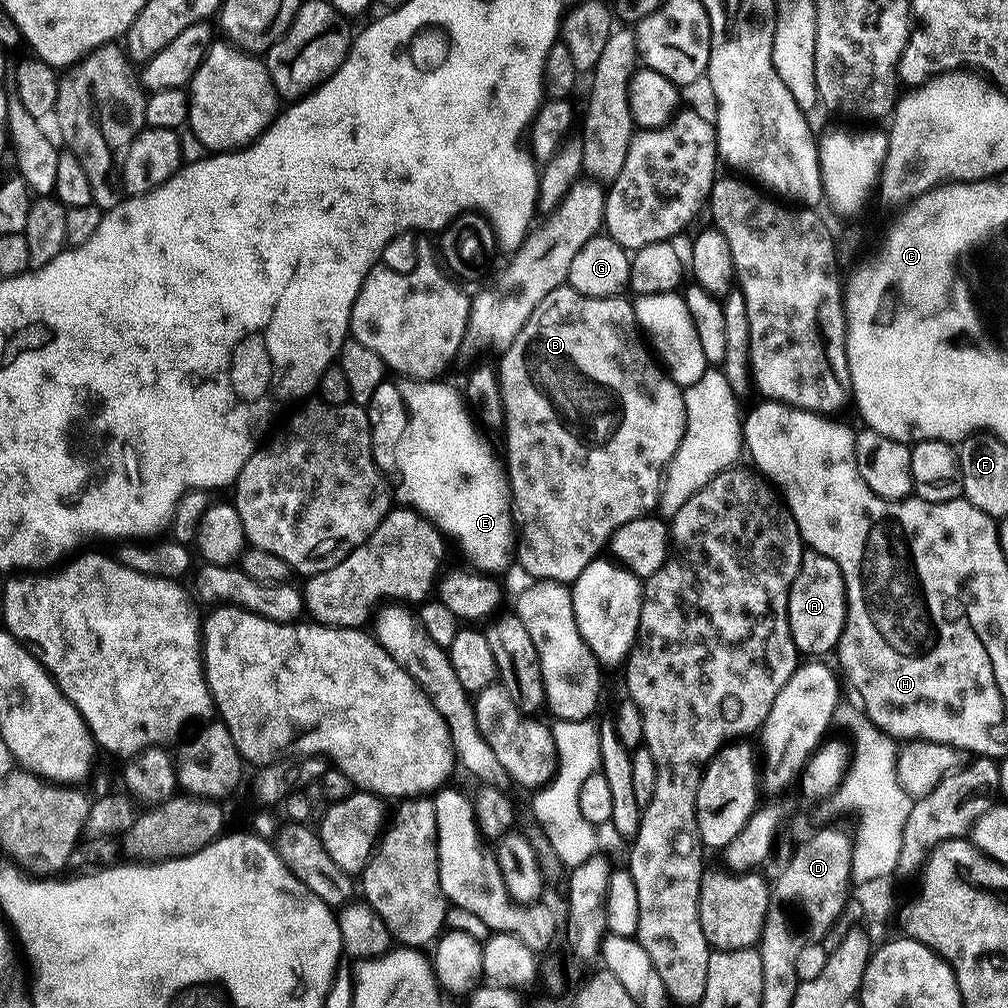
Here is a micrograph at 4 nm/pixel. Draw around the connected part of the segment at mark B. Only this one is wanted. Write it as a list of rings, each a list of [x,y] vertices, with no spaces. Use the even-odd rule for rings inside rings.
[[[561,286],[561,287],[558,287],[558,288],[555,288],[555,289],[554,289],[554,290],[550,290],[550,294],[546,294],[546,298],[542,298],[542,302],[538,302],[538,306],[534,306],[534,314],[530,314],[530,318],[529,318],[529,319],[528,319],[528,321],[527,321],[527,322],[526,322],[526,326],[522,326],[522,330],[521,330],[521,331],[520,331],[520,333],[519,333],[519,334],[518,334],[518,338],[514,338],[514,342],[513,342],[513,343],[512,343],[512,345],[511,345],[511,346],[509,346],[509,348],[507,348],[507,349],[506,349],[506,351],[504,351],[504,352],[503,352],[503,353],[502,353],[502,355],[501,355],[501,356],[500,356],[500,357],[499,357],[499,360],[500,360],[500,368],[499,368],[499,367],[498,367],[498,404],[501,404],[501,406],[502,406],[502,407],[504,407],[504,444],[505,444],[505,446],[506,446],[506,447],[508,447],[508,462],[507,462],[507,458],[506,458],[506,471],[507,471],[507,473],[508,473],[508,486],[509,486],[509,488],[511,488],[511,489],[512,489],[512,511],[513,511],[513,513],[514,513],[514,520],[515,520],[515,523],[516,523],[516,524],[517,524],[517,525],[518,525],[518,536],[519,536],[519,539],[520,539],[520,540],[521,540],[521,541],[522,541],[522,548],[523,548],[523,544],[524,544],[524,553],[522,553],[522,554],[521,554],[521,556],[520,556],[520,553],[519,553],[519,556],[518,556],[518,564],[519,564],[519,560],[520,560],[520,564],[521,564],[521,566],[522,566],[522,567],[524,567],[524,568],[525,568],[525,570],[526,570],[526,571],[528,571],[528,572],[529,572],[529,574],[530,574],[530,575],[532,575],[532,578],[535,578],[535,579],[536,579],[536,580],[557,580],[557,581],[558,581],[558,583],[560,583],[560,584],[568,584],[568,583],[569,583],[569,582],[575,582],[575,580],[577,580],[577,579],[578,579],[578,578],[579,578],[579,576],[580,576],[580,575],[581,575],[581,574],[582,574],[582,570],[586,570],[586,566],[587,566],[587,565],[588,565],[588,564],[590,564],[590,563],[592,563],[592,561],[593,561],[593,560],[595,560],[595,559],[597,559],[597,557],[599,557],[599,556],[600,556],[600,555],[601,555],[601,552],[602,552],[602,551],[603,551],[603,550],[604,550],[604,549],[605,549],[605,546],[606,546],[606,543],[607,543],[607,542],[608,542],[608,540],[610,540],[610,539],[611,539],[611,536],[612,536],[612,534],[613,534],[613,532],[614,532],[614,530],[616,530],[616,529],[617,529],[617,528],[618,528],[618,526],[622,526],[622,525],[623,525],[623,524],[625,524],[625,523],[626,523],[626,522],[630,522],[630,521],[631,521],[631,520],[637,520],[637,519],[638,519],[638,517],[640,517],[640,516],[647,516],[647,515],[649,515],[649,513],[651,513],[651,512],[652,512],[652,511],[653,511],[653,509],[655,509],[655,508],[656,508],[656,507],[657,507],[657,504],[658,504],[658,501],[659,501],[659,499],[660,499],[660,485],[661,485],[661,483],[662,483],[662,481],[663,481],[663,479],[664,479],[664,477],[665,477],[665,475],[666,475],[666,469],[667,469],[667,467],[668,467],[668,463],[669,463],[669,462],[670,462],[670,461],[672,461],[672,459],[673,459],[673,458],[674,458],[674,454],[675,454],[675,453],[676,453],[676,451],[677,451],[677,450],[678,450],[678,446],[679,446],[679,445],[680,445],[680,443],[681,443],[681,442],[682,442],[682,438],[683,438],[683,437],[684,437],[684,431],[685,431],[685,430],[686,430],[686,426],[687,426],[687,425],[688,425],[688,419],[687,419],[687,418],[686,418],[686,406],[685,406],[685,405],[684,405],[684,388],[683,388],[683,387],[680,387],[680,386],[679,386],[679,385],[677,385],[677,384],[676,384],[676,383],[674,383],[674,382],[673,382],[673,381],[672,381],[672,379],[671,379],[671,377],[670,377],[670,376],[669,376],[669,374],[668,374],[668,372],[667,372],[667,371],[665,371],[665,369],[664,369],[664,368],[663,368],[663,367],[661,367],[661,365],[660,365],[660,364],[659,364],[659,363],[657,363],[657,361],[656,361],[656,360],[655,360],[655,359],[652,359],[652,360],[653,360],[653,361],[652,361],[652,360],[648,360],[648,354],[649,354],[649,356],[650,356],[650,352],[649,352],[649,349],[648,349],[648,348],[647,348],[647,347],[646,347],[646,344],[645,344],[645,341],[644,341],[644,340],[643,340],[643,339],[642,339],[642,332],[641,332],[641,329],[640,329],[640,328],[639,328],[639,327],[638,327],[638,325],[637,325],[637,321],[636,321],[636,316],[635,316],[635,310],[634,310],[634,308],[633,308],[633,301],[632,301],[632,300],[631,300],[631,299],[629,299],[629,300],[624,300],[624,299],[625,299],[625,297],[624,297],[624,296],[623,296],[623,295],[618,295],[618,296],[583,296],[583,295],[582,295],[582,294],[578,294],[578,290],[574,290],[574,289],[573,289],[573,288],[570,288],[570,287],[567,287],[567,286]]]

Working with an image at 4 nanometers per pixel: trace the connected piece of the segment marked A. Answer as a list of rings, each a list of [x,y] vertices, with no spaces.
[[[811,550],[804,551],[798,574],[788,591],[788,621],[797,653],[804,655],[805,652],[808,658],[824,658],[831,648],[833,651],[840,643],[847,609],[844,579],[834,558],[826,558],[826,554]]]

